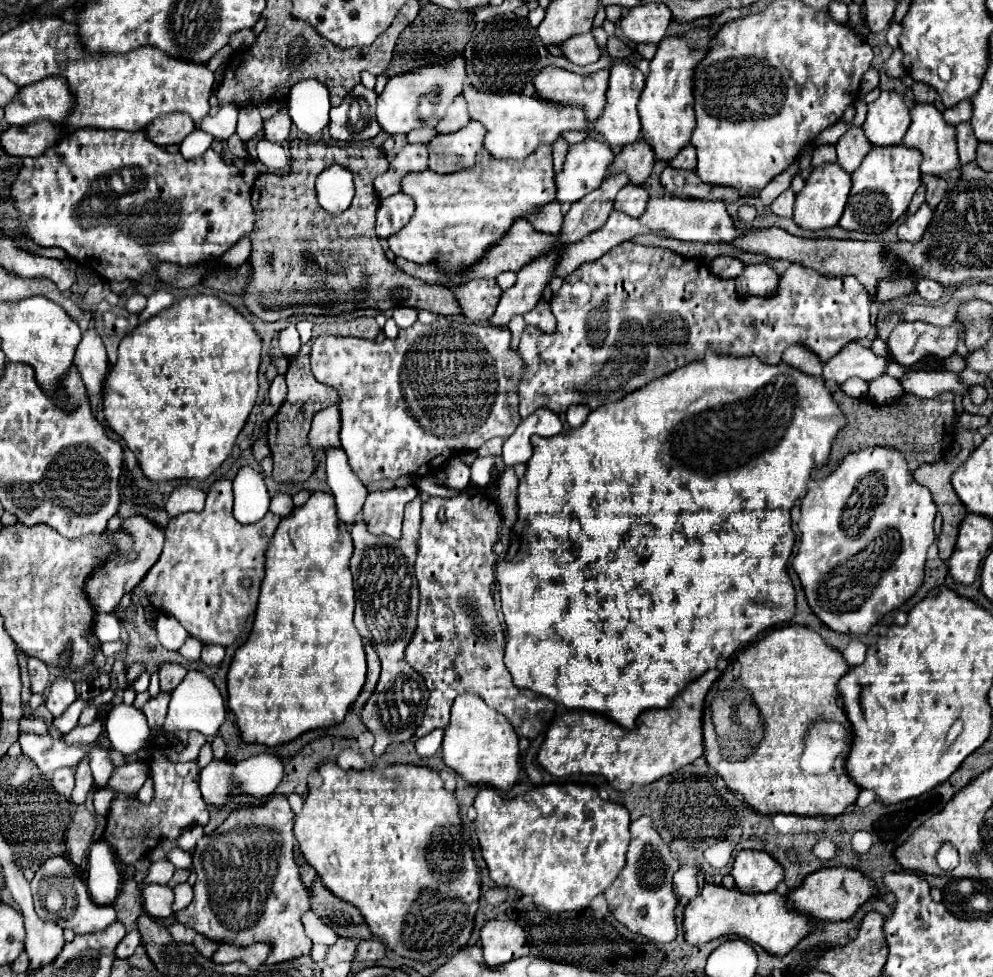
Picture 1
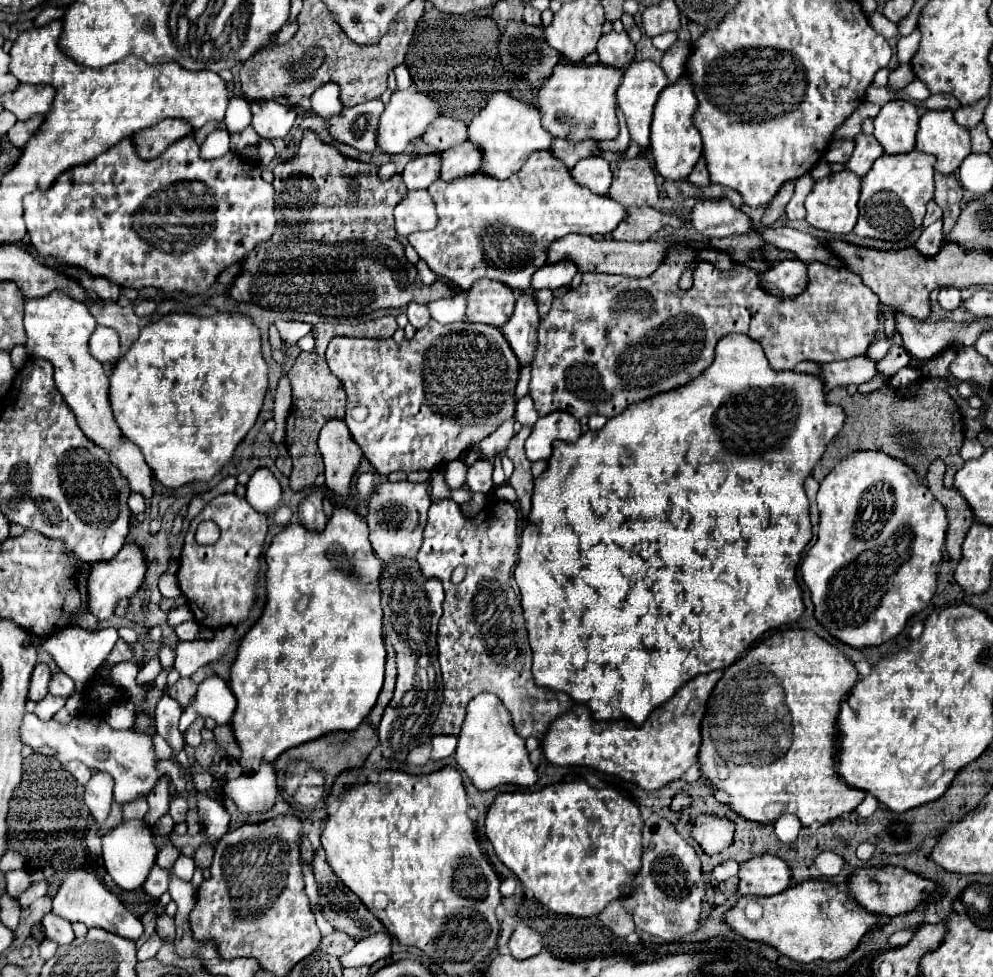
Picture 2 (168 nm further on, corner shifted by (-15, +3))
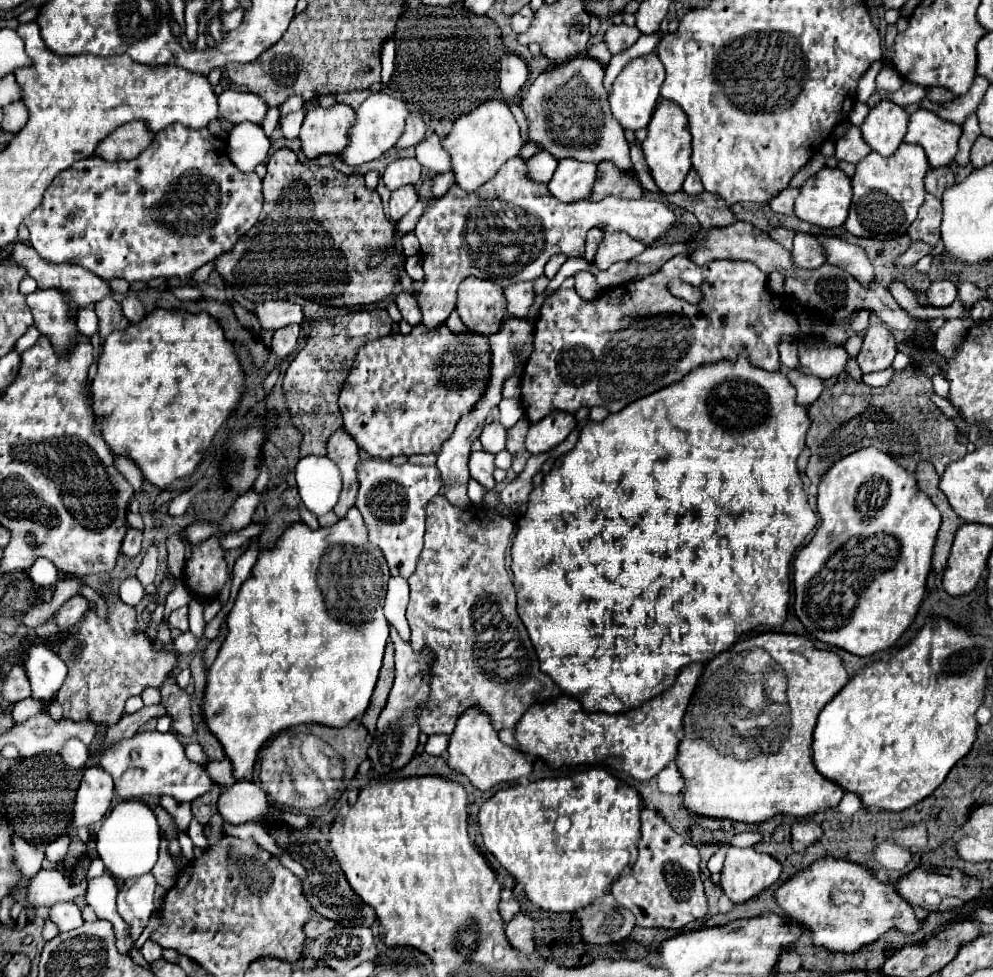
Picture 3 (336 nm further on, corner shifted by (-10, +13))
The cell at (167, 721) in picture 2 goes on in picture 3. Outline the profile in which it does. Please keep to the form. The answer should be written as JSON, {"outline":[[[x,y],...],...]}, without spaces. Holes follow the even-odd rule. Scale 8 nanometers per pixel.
{"outline":[[[161,703],[143,707],[133,715],[123,715],[115,725],[111,725],[107,729],[107,743],[113,743],[113,741],[125,739],[125,737],[133,737],[143,723],[147,723],[149,719],[159,719],[163,715],[167,715],[167,709]]]}

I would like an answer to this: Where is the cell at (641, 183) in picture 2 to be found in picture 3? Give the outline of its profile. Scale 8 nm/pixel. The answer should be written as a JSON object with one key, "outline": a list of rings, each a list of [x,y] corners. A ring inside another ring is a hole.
{"outline":[[[613,161],[599,163],[599,177],[593,185],[591,199],[599,201],[607,195],[625,197],[625,199],[639,199],[643,197],[643,187],[633,171],[621,171]]]}

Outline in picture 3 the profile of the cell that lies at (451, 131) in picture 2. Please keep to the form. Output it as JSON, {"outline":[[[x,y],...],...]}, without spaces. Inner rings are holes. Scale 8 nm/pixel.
{"outline":[[[413,115],[407,119],[407,127],[405,127],[405,133],[401,135],[401,139],[397,141],[397,147],[405,149],[405,147],[415,147],[417,143],[423,141],[423,137],[427,135],[427,125],[421,117]]]}

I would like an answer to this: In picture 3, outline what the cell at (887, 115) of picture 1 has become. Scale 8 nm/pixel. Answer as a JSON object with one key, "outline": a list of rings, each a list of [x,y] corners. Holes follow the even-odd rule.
{"outline":[[[879,101],[875,107],[871,107],[867,119],[863,121],[861,133],[873,151],[889,157],[903,143],[907,121],[909,115],[901,105],[893,101]]]}

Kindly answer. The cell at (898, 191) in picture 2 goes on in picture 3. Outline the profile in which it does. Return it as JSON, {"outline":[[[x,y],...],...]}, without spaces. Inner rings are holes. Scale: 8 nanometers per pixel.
{"outline":[[[903,143],[891,157],[881,157],[871,151],[865,159],[857,163],[853,175],[853,203],[845,229],[857,237],[875,237],[875,239],[895,239],[907,231],[915,221],[919,207],[927,195],[923,179],[929,171],[929,161],[921,145]]]}

